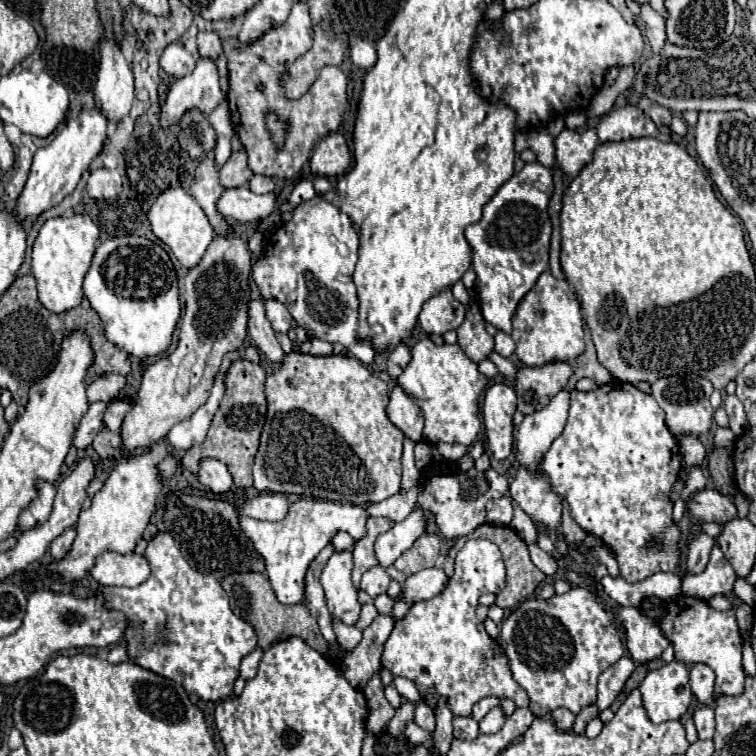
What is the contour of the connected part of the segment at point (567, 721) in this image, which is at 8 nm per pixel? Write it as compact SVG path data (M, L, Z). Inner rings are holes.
M556 709L552 713L552 717L554 717L554 723L560 731L572 731L572 725L574 725L576 717L568 709Z

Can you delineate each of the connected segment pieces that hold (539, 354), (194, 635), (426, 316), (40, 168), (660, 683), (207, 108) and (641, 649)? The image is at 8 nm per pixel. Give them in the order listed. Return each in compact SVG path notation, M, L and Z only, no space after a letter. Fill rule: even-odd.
M544 271L536 285L524 295L524 301L516 307L512 317L514 331L512 339L516 341L518 359L528 365L544 365L552 361L574 361L586 349L584 343L584 321L578 295L572 291L568 279L556 279L550 271Z
M158 533L146 549L146 557L152 567L152 575L146 583L138 587L102 587L100 591L108 599L112 609L124 611L130 627L126 631L128 655L130 659L150 669L162 677L168 677L180 683L188 693L196 693L202 701L222 701L232 695L234 681L238 677L240 661L256 647L256 633L252 625L244 619L236 619L230 609L228 597L220 583L212 575L202 575L194 571L188 561L182 557L180 549L174 545L174 539L168 533Z
M450 289L440 291L436 297L430 297L418 315L418 323L428 335L442 335L450 329L458 329L464 321L466 307L454 299Z
M96 107L90 111L82 111L78 117L66 123L66 127L54 137L50 145L36 151L28 181L22 193L18 195L16 209L14 209L16 217L22 223L26 225L32 223L40 213L56 207L66 195L70 195L76 189L82 173L90 167L90 163L96 159L96 155L102 149L102 143L106 139L106 127L108 121Z
M672 661L656 671L650 671L640 683L640 693L648 717L654 723L668 719L680 719L686 711L692 697L690 689L690 669L682 661Z
M198 59L192 73L178 77L172 83L160 111L160 127L168 129L176 125L180 117L192 109L198 109L208 117L224 99L226 95L220 91L214 59Z
M622 607L618 609L616 619L624 627L626 647L636 663L658 659L670 645L664 633L660 633L660 625L656 625L654 619L646 617L640 607Z

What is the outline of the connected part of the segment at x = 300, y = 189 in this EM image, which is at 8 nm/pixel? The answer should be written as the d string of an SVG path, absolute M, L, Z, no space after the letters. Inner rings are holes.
M304 179L294 187L294 191L290 195L290 203L300 205L300 203L312 199L314 195L316 195L316 191L314 191L314 185L312 185L312 179Z

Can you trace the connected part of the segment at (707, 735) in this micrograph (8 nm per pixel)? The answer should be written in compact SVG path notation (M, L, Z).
M704 705L704 707L696 709L692 719L694 719L694 725L696 725L698 737L700 739L712 739L712 735L714 735L714 709Z

